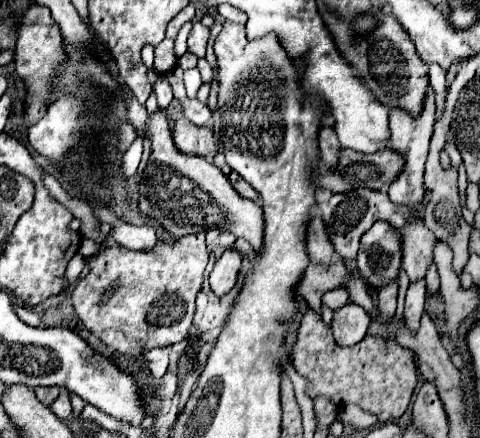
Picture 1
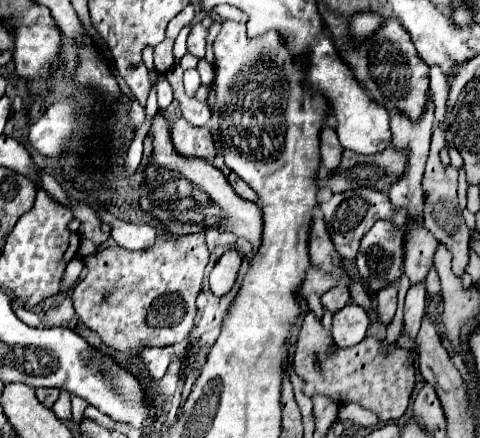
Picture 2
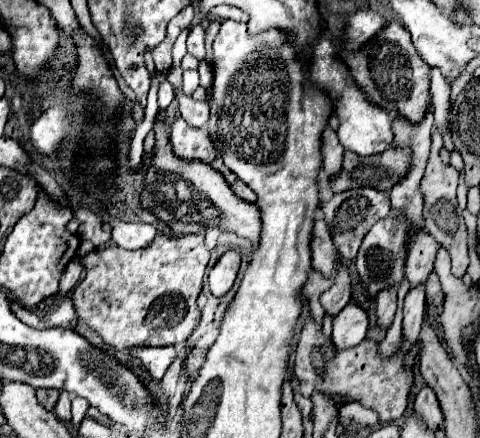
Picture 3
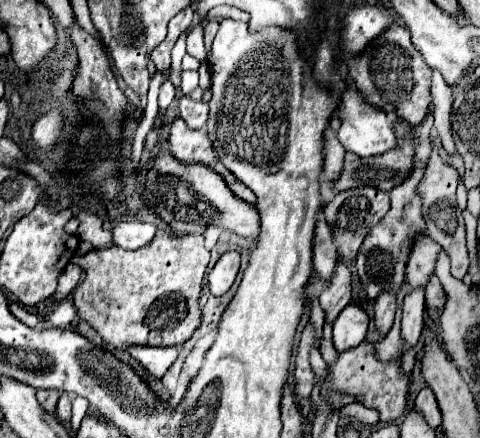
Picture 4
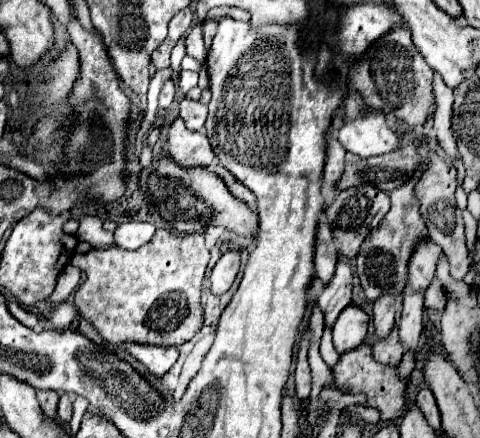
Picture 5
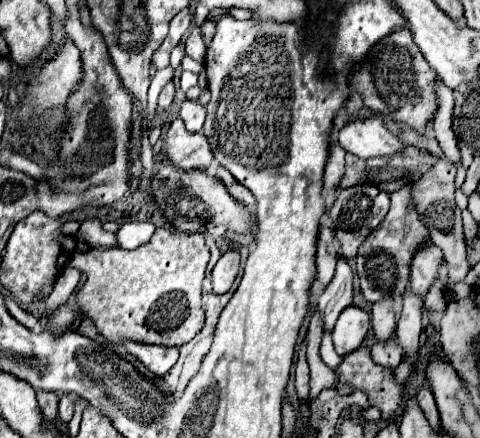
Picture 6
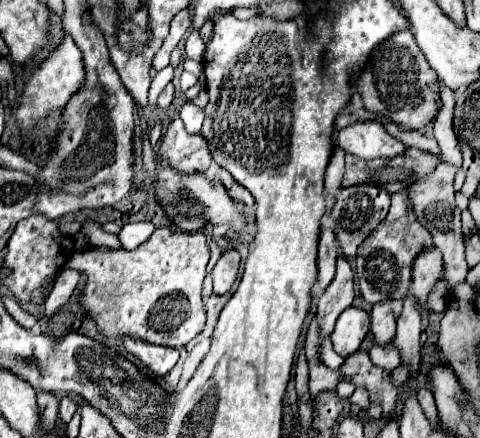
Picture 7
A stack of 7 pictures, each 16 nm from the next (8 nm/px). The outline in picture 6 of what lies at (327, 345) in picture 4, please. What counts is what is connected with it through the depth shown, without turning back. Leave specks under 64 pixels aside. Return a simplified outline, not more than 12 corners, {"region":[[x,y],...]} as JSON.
{"region":[[330,332],[322,336],[320,356],[334,370],[342,361]]}

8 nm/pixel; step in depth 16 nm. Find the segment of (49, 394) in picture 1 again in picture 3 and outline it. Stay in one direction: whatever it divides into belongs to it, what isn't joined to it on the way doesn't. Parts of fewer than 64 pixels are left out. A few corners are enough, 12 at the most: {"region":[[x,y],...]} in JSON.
{"region":[[36,390],[40,404],[52,412],[58,400],[56,390]]}

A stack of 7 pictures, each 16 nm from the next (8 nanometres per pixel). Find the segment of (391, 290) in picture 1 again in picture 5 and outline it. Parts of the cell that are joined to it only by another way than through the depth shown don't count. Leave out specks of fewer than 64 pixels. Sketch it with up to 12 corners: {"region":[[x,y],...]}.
{"region":[[394,296],[374,304],[372,322],[380,340],[394,328]]}

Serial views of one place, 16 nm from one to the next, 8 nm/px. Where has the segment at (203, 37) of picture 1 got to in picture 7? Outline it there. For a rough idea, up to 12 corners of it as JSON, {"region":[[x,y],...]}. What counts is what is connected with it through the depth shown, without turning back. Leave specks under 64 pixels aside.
{"region":[[198,32],[186,38],[186,56],[202,62],[204,42]]}

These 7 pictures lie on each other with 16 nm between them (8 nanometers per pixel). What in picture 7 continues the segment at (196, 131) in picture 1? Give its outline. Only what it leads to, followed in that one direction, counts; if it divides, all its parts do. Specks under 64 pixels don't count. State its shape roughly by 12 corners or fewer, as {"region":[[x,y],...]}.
{"region":[[176,118],[156,160],[180,174],[204,174],[206,140]]}

